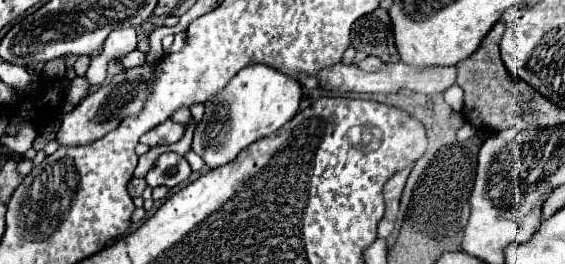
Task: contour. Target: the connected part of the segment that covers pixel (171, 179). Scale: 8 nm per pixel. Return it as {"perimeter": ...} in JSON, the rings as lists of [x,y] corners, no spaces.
{"perimeter":[[[163,153],[155,161],[155,165],[149,169],[149,173],[145,175],[145,181],[149,187],[157,187],[157,185],[175,187],[181,181],[185,181],[189,175],[191,175],[191,167],[183,155]]]}

